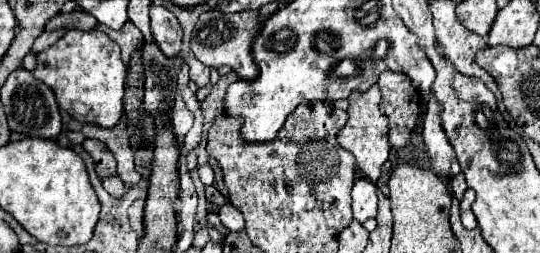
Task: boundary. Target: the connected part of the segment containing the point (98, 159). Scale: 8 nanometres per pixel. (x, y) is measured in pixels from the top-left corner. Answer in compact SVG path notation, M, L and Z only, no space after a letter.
M85 139L83 141L83 147L89 151L89 155L93 157L95 161L95 171L99 175L99 179L107 179L111 175L115 175L115 159L113 155L107 151L105 143L101 141L93 141L93 139Z

